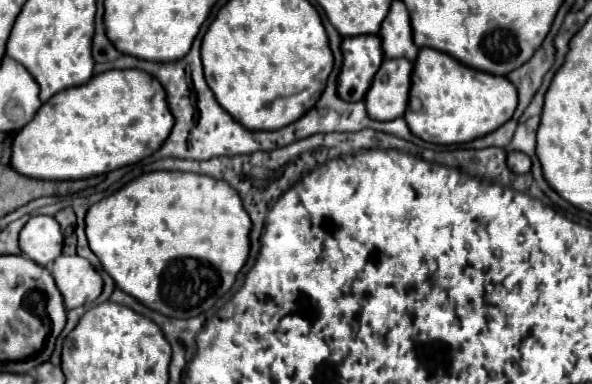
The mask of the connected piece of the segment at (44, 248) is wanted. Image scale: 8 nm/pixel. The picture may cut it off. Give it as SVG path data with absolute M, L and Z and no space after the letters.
M32 216L20 232L22 252L40 266L54 262L62 254L62 246L64 236L52 216Z

